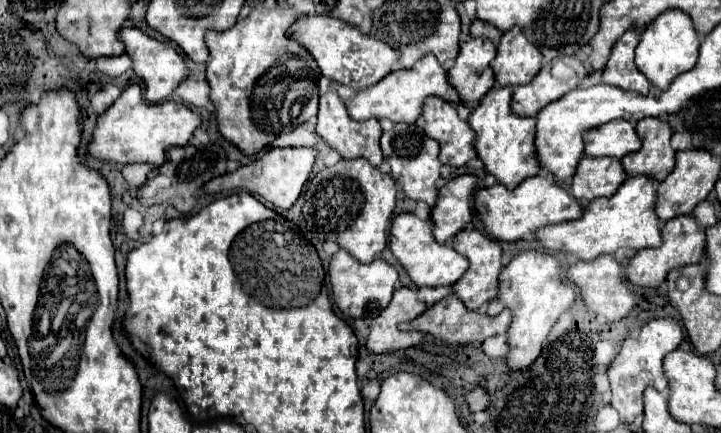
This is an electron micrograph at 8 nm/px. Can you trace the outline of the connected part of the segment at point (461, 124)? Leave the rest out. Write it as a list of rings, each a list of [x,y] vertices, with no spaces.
[[[428,98],[424,102],[424,112],[422,112],[424,120],[426,120],[426,126],[424,126],[424,132],[438,140],[440,142],[440,162],[442,164],[450,164],[450,166],[464,166],[468,160],[476,158],[476,134],[474,130],[468,126],[468,122],[460,120],[458,112],[456,112],[456,106],[442,100],[442,98]]]

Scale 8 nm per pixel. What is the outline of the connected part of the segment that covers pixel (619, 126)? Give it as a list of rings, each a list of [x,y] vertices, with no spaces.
[[[612,120],[604,126],[592,128],[584,136],[586,156],[614,156],[614,158],[624,158],[630,152],[640,150],[640,138],[634,130],[634,126],[626,120]]]

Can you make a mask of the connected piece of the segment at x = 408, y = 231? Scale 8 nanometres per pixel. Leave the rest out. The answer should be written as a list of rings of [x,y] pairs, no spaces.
[[[398,214],[390,228],[390,250],[408,270],[416,286],[452,286],[468,270],[468,260],[462,258],[462,254],[458,254],[452,246],[438,244],[432,234],[432,228],[434,226],[430,220],[420,220],[416,214]]]

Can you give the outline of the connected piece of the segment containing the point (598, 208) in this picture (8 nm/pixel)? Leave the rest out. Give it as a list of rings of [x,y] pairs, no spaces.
[[[630,176],[626,182],[616,190],[612,198],[596,198],[586,206],[586,212],[578,220],[546,226],[536,232],[536,238],[548,248],[550,252],[568,252],[574,254],[578,260],[594,260],[600,254],[614,254],[620,248],[630,248],[630,250],[640,250],[640,248],[656,248],[662,244],[662,220],[656,216],[656,180],[650,176]]]

